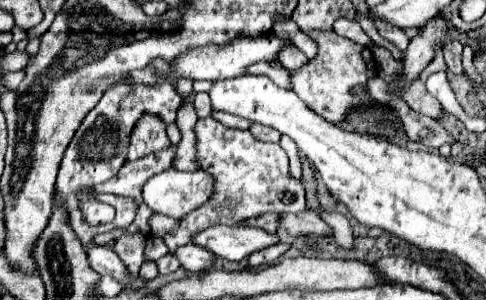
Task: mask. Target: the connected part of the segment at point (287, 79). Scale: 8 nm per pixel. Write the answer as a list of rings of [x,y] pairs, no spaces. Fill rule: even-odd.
[[[255,64],[255,68],[249,68],[247,72],[259,72],[259,74],[267,74],[277,86],[285,88],[285,90],[291,90],[291,74],[283,68],[273,68],[273,66],[267,66],[267,64]]]

